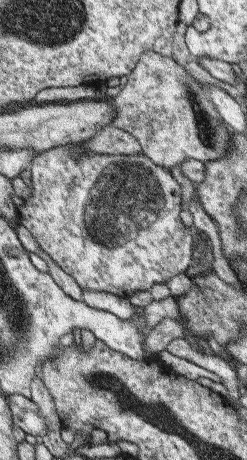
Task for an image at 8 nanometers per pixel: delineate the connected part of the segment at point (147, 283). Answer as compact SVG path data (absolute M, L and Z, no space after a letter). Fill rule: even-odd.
M73 144L58 146L39 153L31 161L30 175L32 175L32 195L19 206L19 222L32 233L40 249L61 267L63 271L74 277L81 289L90 291L107 291L118 297L134 295L140 287L144 291L154 285L163 283L176 275L184 273L192 265L192 234L180 219L180 185L172 179L168 171L156 167L144 154L114 155L97 154L84 150L75 158L71 154ZM128 161L130 165L144 165L154 173L154 185L150 187L150 195L154 191L162 191L168 211L160 211L158 217L148 231L148 249L152 249L150 257L140 257L138 251L112 251L110 247L98 245L84 223L84 211L90 203L90 189L96 185L102 171L116 163Z

